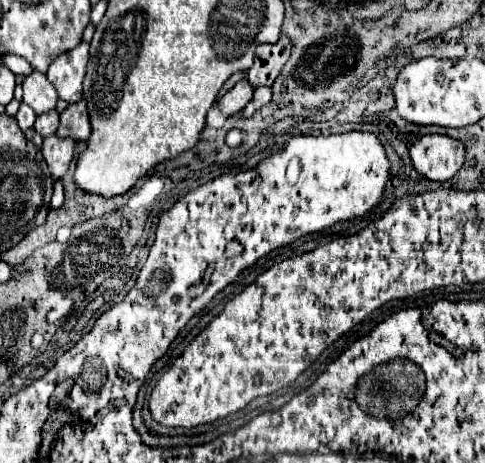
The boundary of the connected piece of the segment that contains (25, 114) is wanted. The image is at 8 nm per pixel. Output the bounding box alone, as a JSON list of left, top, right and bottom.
[16,103,36,131]

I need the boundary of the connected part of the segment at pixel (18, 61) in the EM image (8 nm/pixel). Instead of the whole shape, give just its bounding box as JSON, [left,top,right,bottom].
[4,55,34,75]

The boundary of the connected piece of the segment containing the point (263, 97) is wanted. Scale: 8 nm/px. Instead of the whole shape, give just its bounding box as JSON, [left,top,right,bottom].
[242,87,272,117]

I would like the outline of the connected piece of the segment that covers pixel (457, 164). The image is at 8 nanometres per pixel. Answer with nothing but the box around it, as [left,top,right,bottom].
[410,135,466,181]

